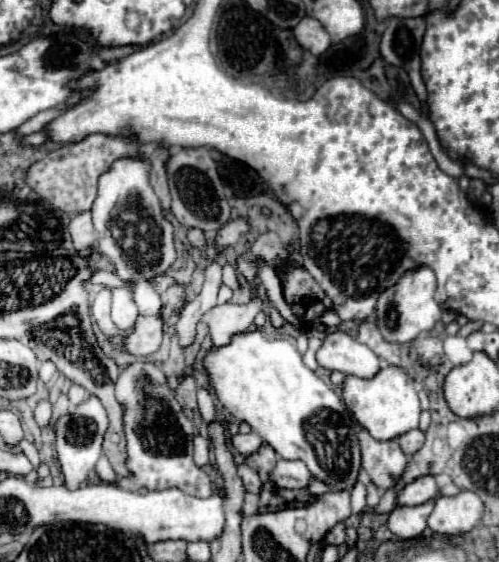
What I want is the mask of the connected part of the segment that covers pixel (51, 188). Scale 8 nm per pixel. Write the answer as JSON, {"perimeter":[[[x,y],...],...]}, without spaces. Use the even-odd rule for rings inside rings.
{"perimeter":[[[93,133],[77,143],[67,143],[55,151],[47,153],[45,159],[37,161],[27,171],[27,183],[47,203],[51,203],[53,207],[57,207],[69,215],[75,215],[79,211],[91,209],[93,199],[97,195],[97,177],[105,169],[109,169],[109,165],[117,157],[129,157],[129,153],[133,153],[133,145],[129,145],[123,137]]]}

